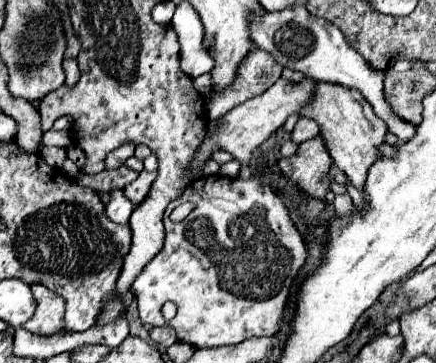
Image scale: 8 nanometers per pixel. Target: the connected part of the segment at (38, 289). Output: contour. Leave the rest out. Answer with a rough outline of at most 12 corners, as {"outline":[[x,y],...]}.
{"outline":[[34,283],[36,313],[24,329],[64,333],[62,297]]}

